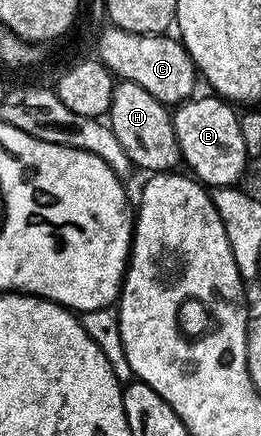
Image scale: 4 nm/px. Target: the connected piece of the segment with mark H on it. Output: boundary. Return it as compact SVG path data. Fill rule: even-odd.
M117 80L112 86L106 124L112 130L114 139L122 143L122 151L126 151L137 170L148 169L149 174L166 173L175 170L181 164L180 148L174 135L174 123L169 106L154 99L154 95L146 91L146 87L138 87L138 83L133 81Z

